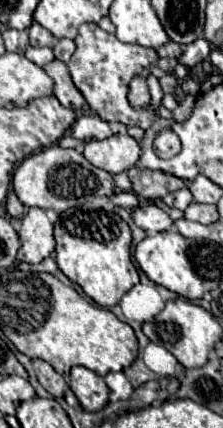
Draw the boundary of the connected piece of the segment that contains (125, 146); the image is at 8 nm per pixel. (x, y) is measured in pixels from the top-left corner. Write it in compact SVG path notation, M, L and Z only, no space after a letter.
M113 134L105 140L89 140L83 156L97 168L109 174L119 174L137 164L141 148L129 134Z

